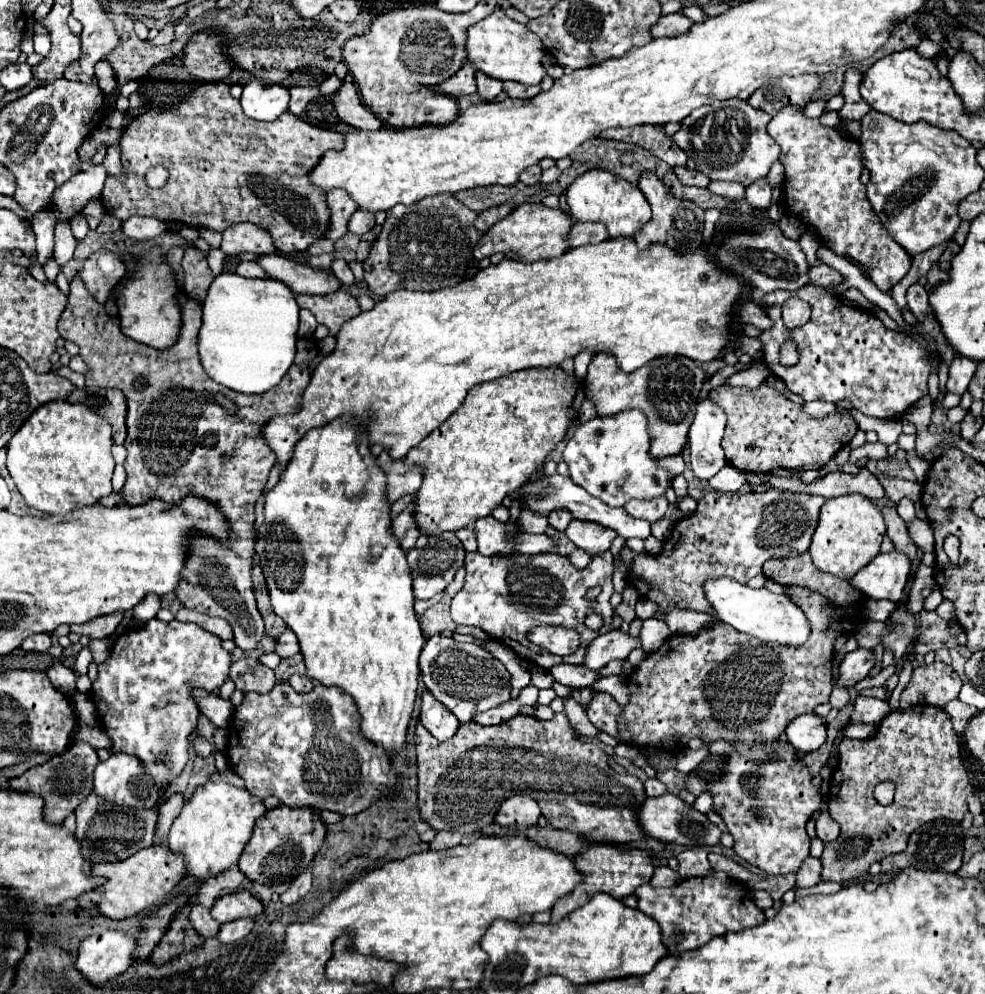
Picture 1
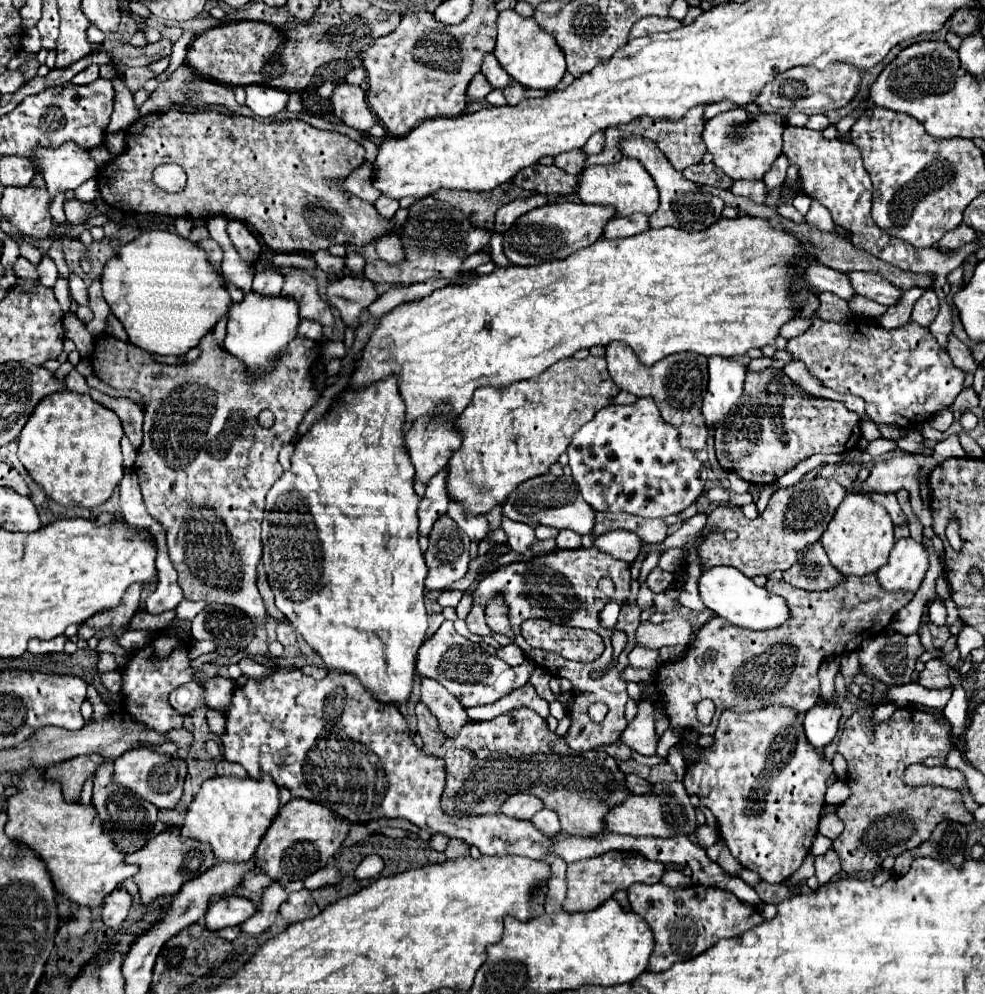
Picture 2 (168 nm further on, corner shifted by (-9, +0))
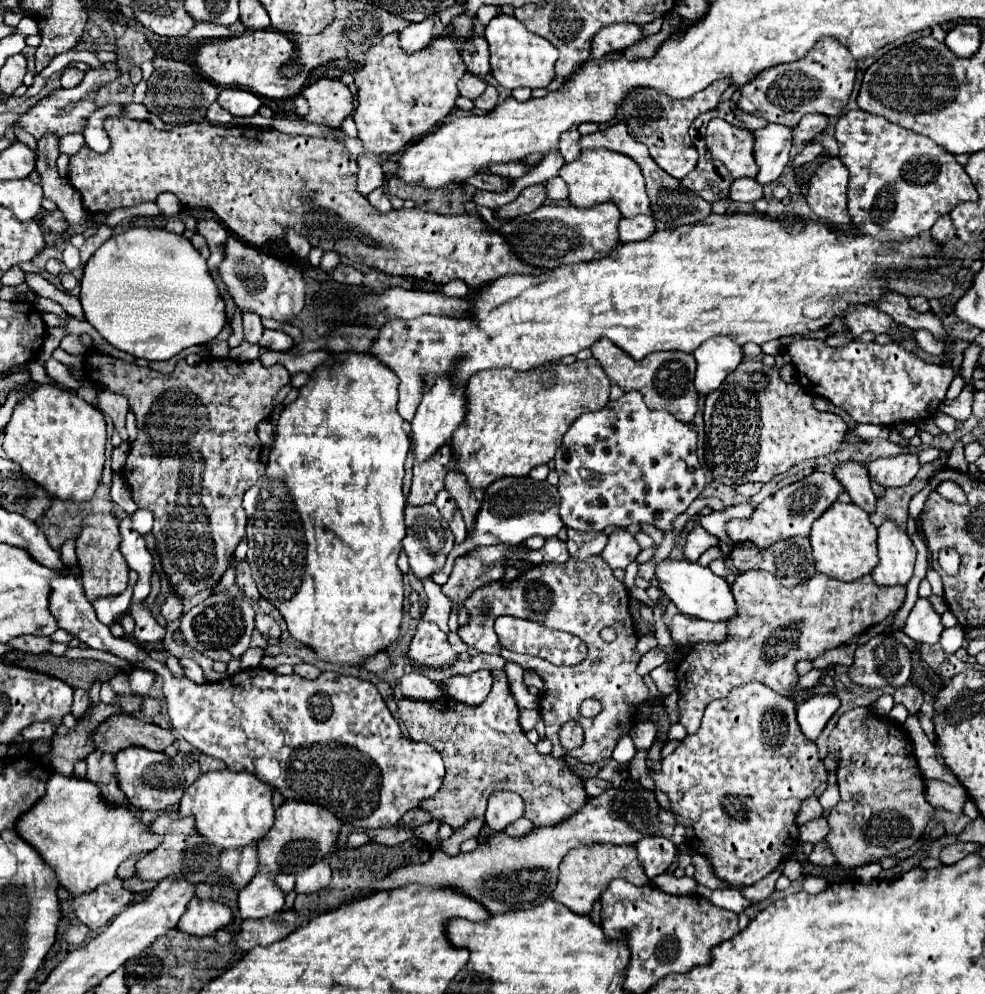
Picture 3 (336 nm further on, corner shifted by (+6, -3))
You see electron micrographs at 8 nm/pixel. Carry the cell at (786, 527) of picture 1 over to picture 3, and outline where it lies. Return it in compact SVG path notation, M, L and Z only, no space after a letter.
M814 470L810 476L802 478L800 482L794 482L786 488L780 488L774 496L766 498L750 518L744 520L730 520L726 524L728 536L734 540L734 544L756 544L758 548L768 548L776 540L790 538L790 536L808 536L810 526L816 518L820 518L844 492L844 486L832 476L822 470Z

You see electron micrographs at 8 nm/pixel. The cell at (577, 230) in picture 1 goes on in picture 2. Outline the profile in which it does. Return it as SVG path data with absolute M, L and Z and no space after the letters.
M631 215L631 217L613 217L607 221L601 239L623 239L649 229L647 215Z

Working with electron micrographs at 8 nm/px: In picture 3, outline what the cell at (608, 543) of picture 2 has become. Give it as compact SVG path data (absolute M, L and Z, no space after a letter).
M616 530L608 536L608 544L602 550L602 558L610 564L610 568L626 568L630 562L636 560L636 556L640 554L640 546L634 538L634 534L630 534L628 530Z

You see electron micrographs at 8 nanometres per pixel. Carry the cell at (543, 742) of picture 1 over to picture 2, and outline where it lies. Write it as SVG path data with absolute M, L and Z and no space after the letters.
M419 701L417 703L417 725L419 735L423 739L423 751L427 755L439 757L445 761L447 769L447 781L445 791L441 797L441 809L449 817L471 817L471 815L491 815L497 813L503 805L503 801L511 793L533 793L543 801L547 809L553 809L559 815L561 829L569 835L597 835L605 829L605 817L615 807L621 805L629 795L633 795L625 783L625 773L617 767L617 761L607 755L605 751L587 751L587 753L575 753L569 749L565 735L557 735L555 731L549 731L547 721L541 719L531 709L513 709L509 713L503 713L491 721L473 721L465 725L457 737L445 739L445 735L437 729L437 723L429 709Z

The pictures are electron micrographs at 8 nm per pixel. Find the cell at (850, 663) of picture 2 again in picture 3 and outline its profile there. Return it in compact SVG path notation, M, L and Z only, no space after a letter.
M812 669L804 676L799 676L798 683L796 684L796 690L811 689L814 685L820 683L820 678L824 674L824 670Z

